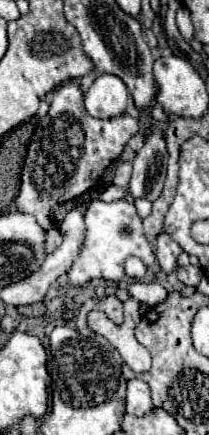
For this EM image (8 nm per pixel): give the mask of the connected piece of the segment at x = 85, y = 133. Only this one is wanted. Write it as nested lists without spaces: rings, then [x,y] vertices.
[[[67,81],[53,91],[49,113],[41,117],[27,159],[23,165],[21,191],[17,195],[17,209],[27,211],[51,231],[47,235],[47,253],[55,251],[63,241],[61,233],[51,227],[49,211],[53,205],[71,201],[91,189],[105,169],[123,153],[127,141],[139,131],[139,121],[131,115],[119,115],[113,119],[95,119],[83,107],[83,89],[77,81]]]

